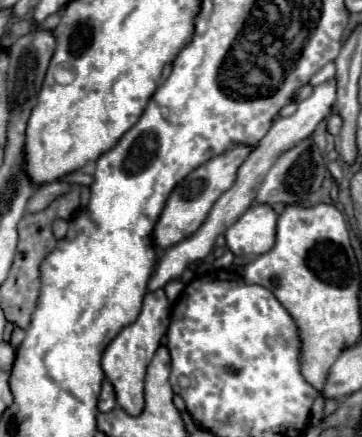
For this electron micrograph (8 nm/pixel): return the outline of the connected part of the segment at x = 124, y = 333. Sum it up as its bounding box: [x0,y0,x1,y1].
[102,289,170,415]

